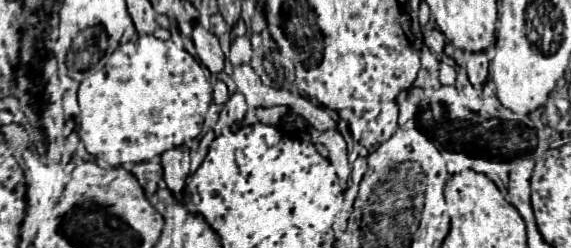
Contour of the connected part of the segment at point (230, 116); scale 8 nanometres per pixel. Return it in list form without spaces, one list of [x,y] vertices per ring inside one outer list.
[[[238,91],[232,93],[230,99],[228,99],[228,101],[222,105],[222,109],[220,109],[220,123],[228,127],[228,125],[240,121],[240,119],[244,117],[246,109],[248,109],[248,105],[246,105],[242,93],[238,93]]]

